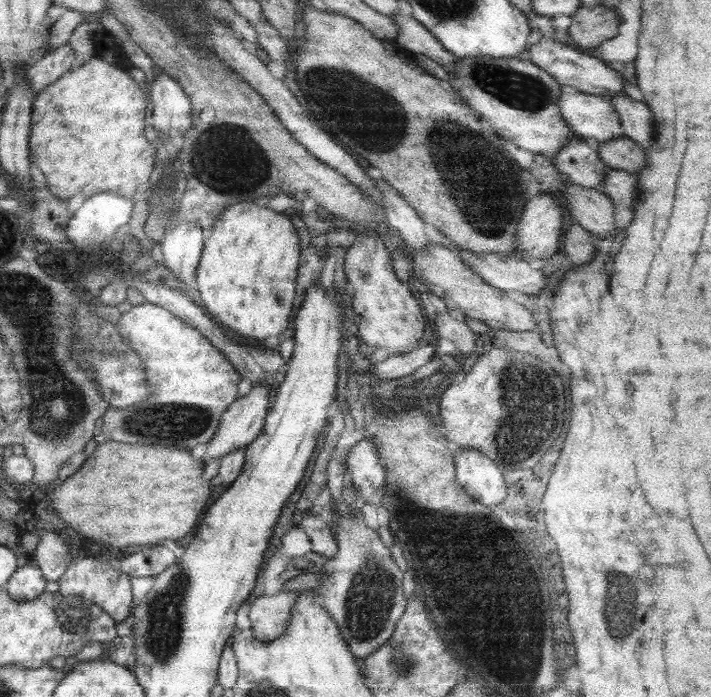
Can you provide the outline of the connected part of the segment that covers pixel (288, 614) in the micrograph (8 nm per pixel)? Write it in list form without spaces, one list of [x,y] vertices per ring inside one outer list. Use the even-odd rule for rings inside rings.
[[[284,588],[273,595],[256,598],[249,609],[250,629],[260,641],[273,641],[280,638],[291,622],[297,602],[296,590]]]

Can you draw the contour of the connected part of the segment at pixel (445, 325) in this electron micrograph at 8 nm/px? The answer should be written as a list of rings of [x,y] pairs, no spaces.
[[[440,307],[434,322],[436,332],[438,332],[437,336],[442,336],[442,338],[447,338],[453,342],[459,355],[468,356],[474,350],[476,334],[466,326],[465,322],[458,322],[452,314],[448,313],[448,310]]]

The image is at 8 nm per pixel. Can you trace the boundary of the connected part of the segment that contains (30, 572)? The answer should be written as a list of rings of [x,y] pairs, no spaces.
[[[30,562],[12,574],[5,588],[15,602],[29,602],[43,594],[46,585],[43,573]]]

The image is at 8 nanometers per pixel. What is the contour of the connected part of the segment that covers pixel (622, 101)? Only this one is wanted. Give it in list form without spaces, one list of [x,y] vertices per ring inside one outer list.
[[[626,95],[608,97],[608,101],[612,101],[618,112],[624,136],[643,149],[648,148],[656,136],[656,120],[652,118],[652,110],[646,102],[632,100]]]

